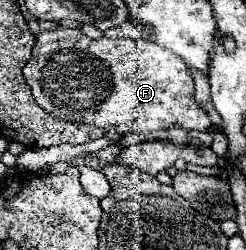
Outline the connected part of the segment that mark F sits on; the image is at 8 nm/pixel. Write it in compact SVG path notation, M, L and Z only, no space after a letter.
M53 28L37 34L31 62L25 64L23 76L31 88L35 102L53 118L71 120L79 124L91 124L105 132L117 132L121 136L131 132L153 132L169 128L171 124L179 124L185 130L207 132L211 122L205 110L201 110L195 102L193 78L185 66L185 62L173 54L171 50L157 46L149 40L111 40L99 38L93 40L79 30L69 28Z

